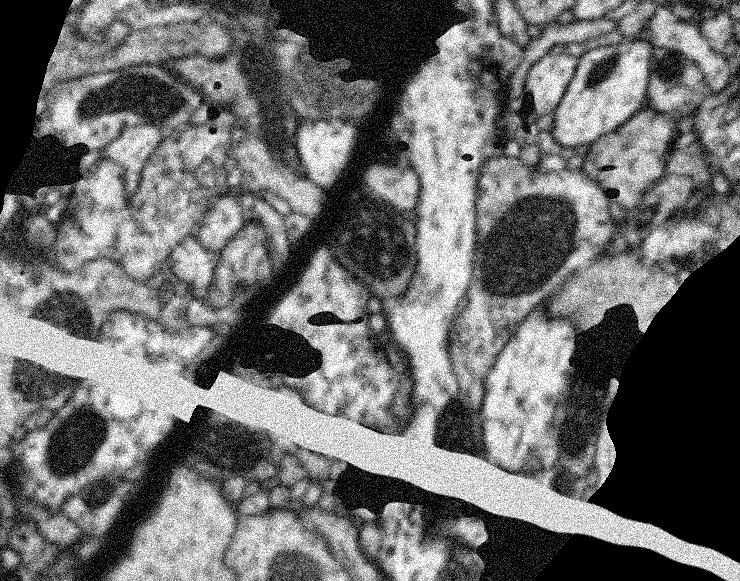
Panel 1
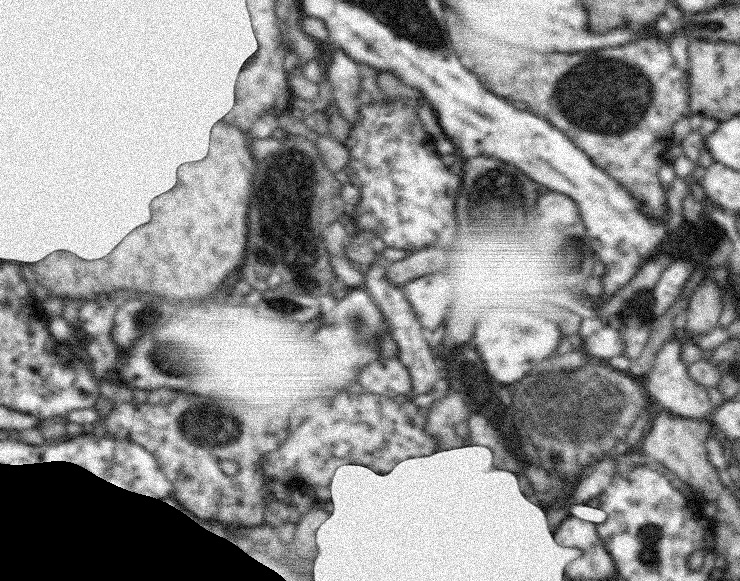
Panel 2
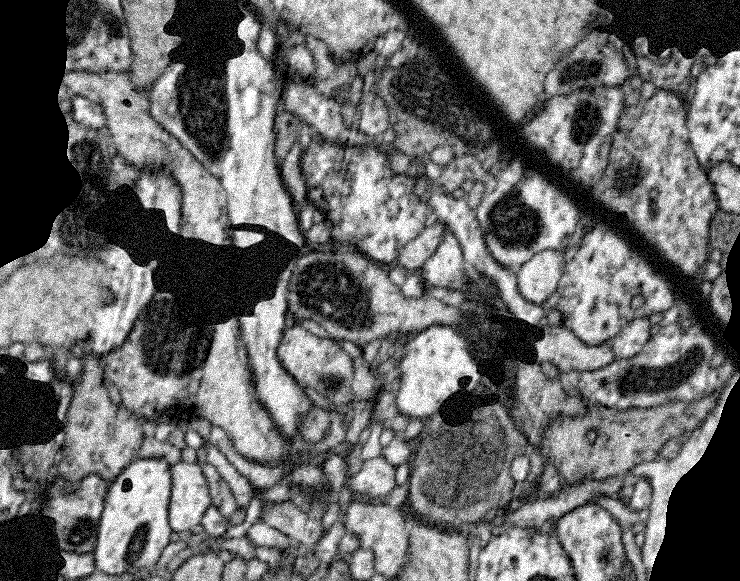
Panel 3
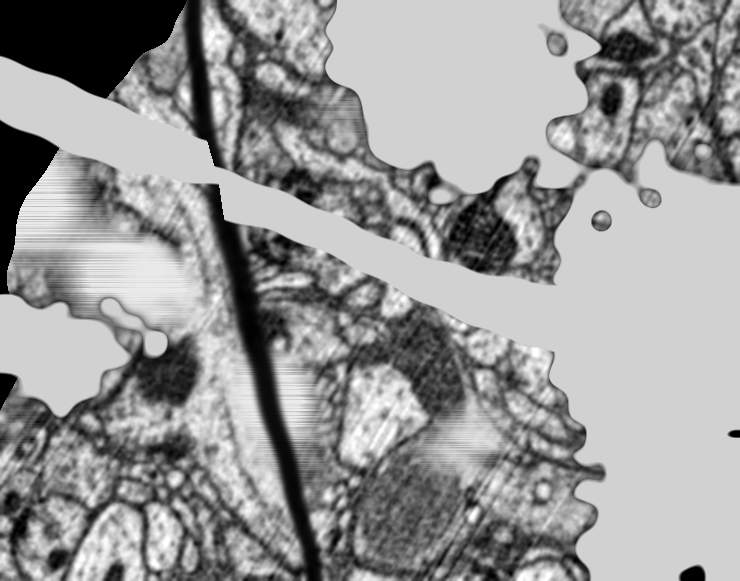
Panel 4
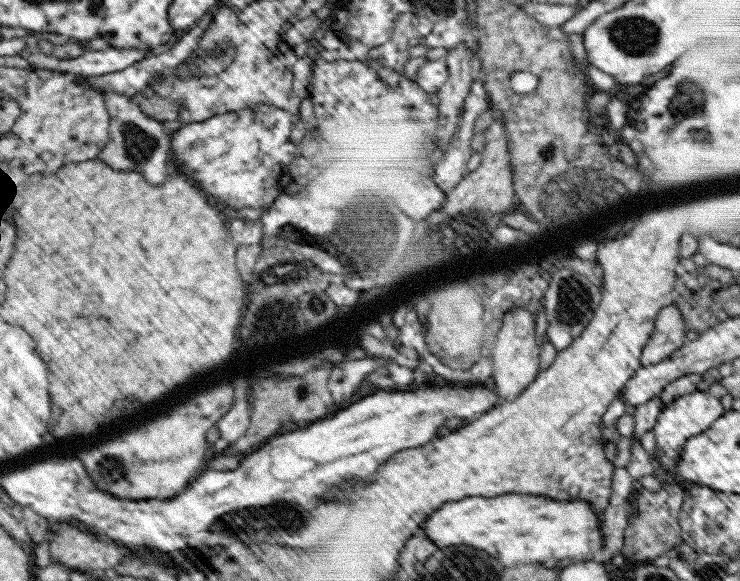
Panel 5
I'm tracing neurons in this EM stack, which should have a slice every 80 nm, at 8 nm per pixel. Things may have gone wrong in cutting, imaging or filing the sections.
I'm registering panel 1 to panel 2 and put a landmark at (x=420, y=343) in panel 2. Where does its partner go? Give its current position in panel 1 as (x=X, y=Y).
(x=272, y=221)

